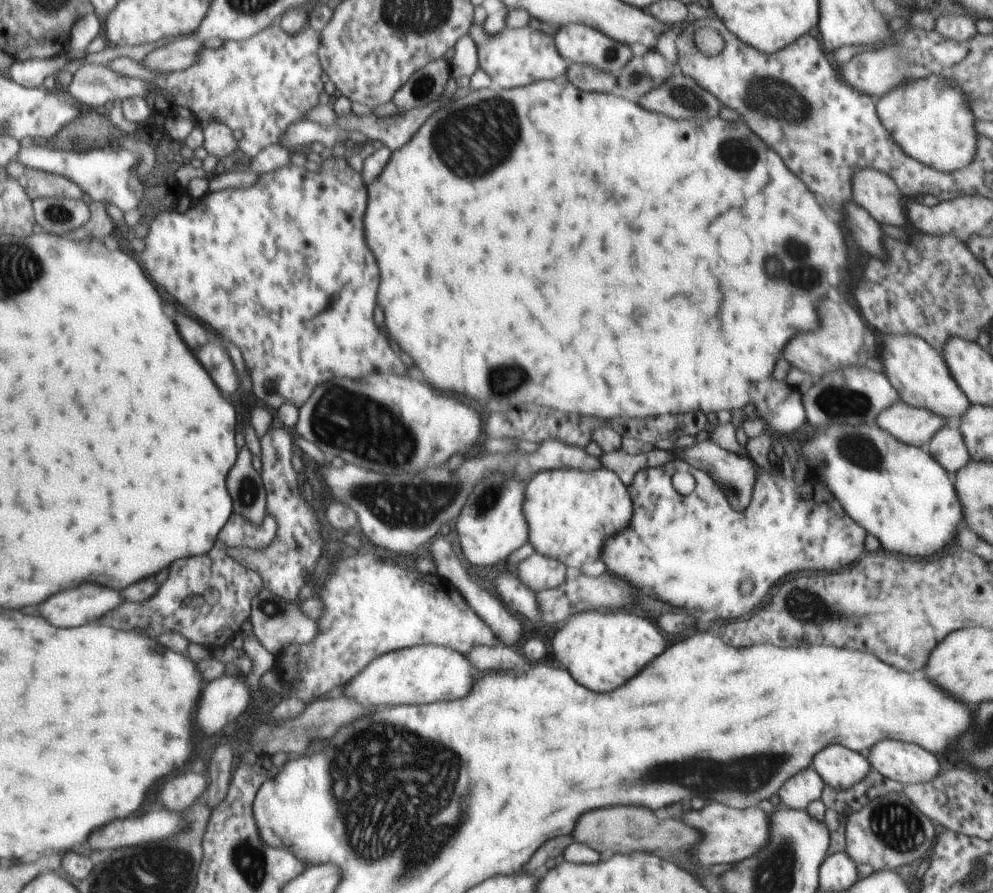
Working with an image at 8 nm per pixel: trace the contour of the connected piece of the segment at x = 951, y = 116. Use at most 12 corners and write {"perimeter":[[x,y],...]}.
{"perimeter":[[941,76],[876,100],[911,159],[940,172],[977,151],[967,97]]}

